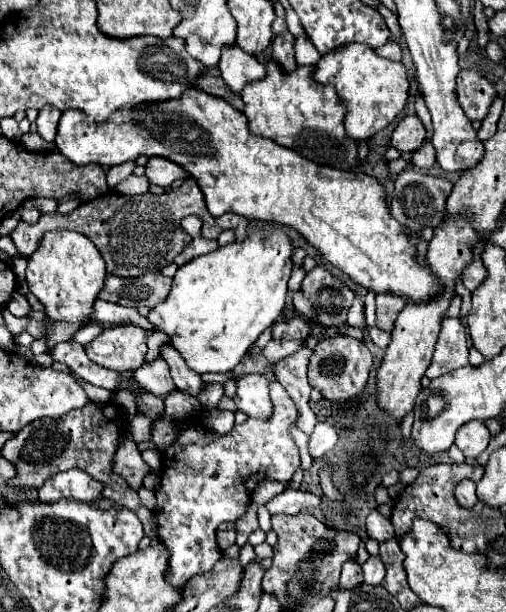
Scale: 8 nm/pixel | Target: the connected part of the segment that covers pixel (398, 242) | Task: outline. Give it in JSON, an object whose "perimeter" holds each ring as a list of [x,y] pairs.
{"perimeter":[[[189,89],[181,99],[175,101],[125,107],[103,123],[95,123],[85,113],[69,109],[61,115],[55,145],[75,165],[97,163],[103,167],[113,167],[129,159],[137,159],[139,155],[167,157],[197,179],[199,187],[203,189],[207,209],[213,217],[237,213],[253,221],[271,221],[293,227],[321,253],[327,263],[347,273],[357,285],[371,291],[373,295],[391,293],[395,297],[403,297],[407,303],[427,303],[433,301],[433,297],[439,297],[443,287],[427,263],[417,263],[417,247],[409,243],[407,229],[399,225],[395,217],[391,217],[385,187],[377,181],[377,177],[317,165],[271,139],[255,137],[249,131],[247,117],[241,111],[233,109],[227,101],[203,91]]]}

